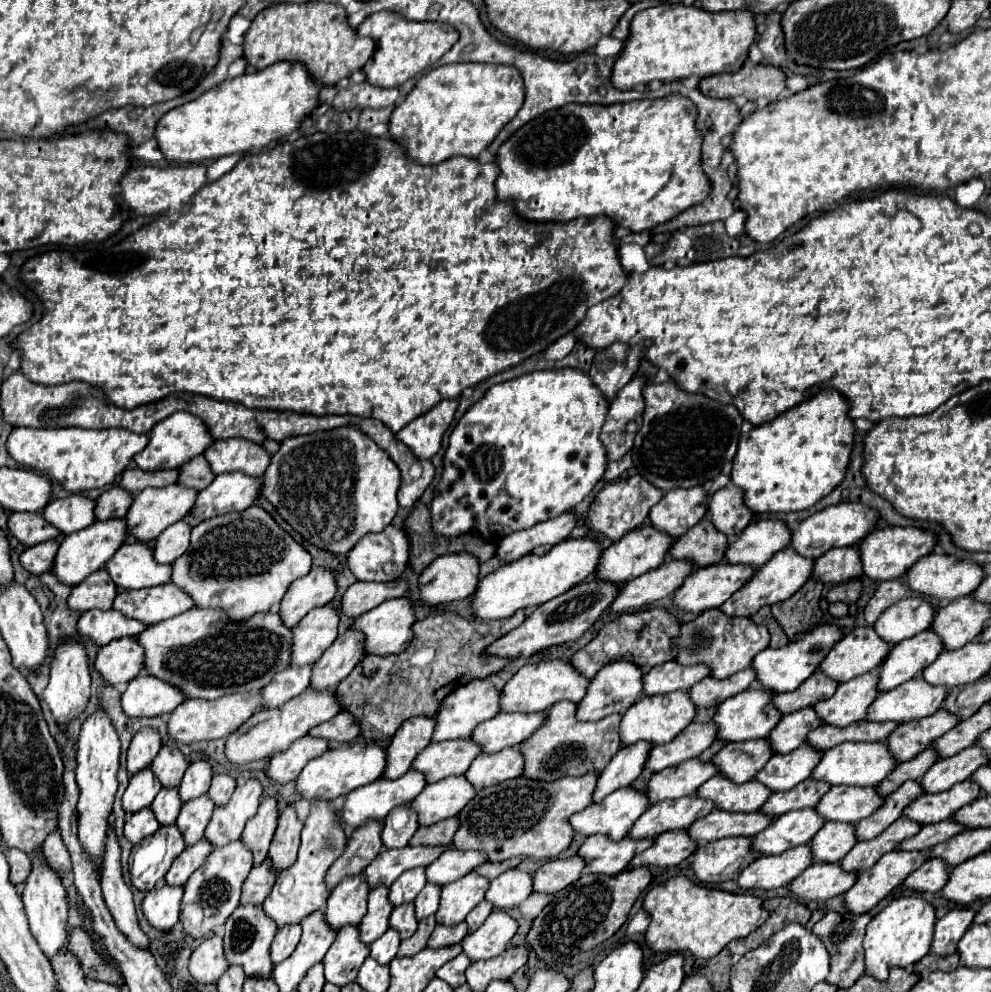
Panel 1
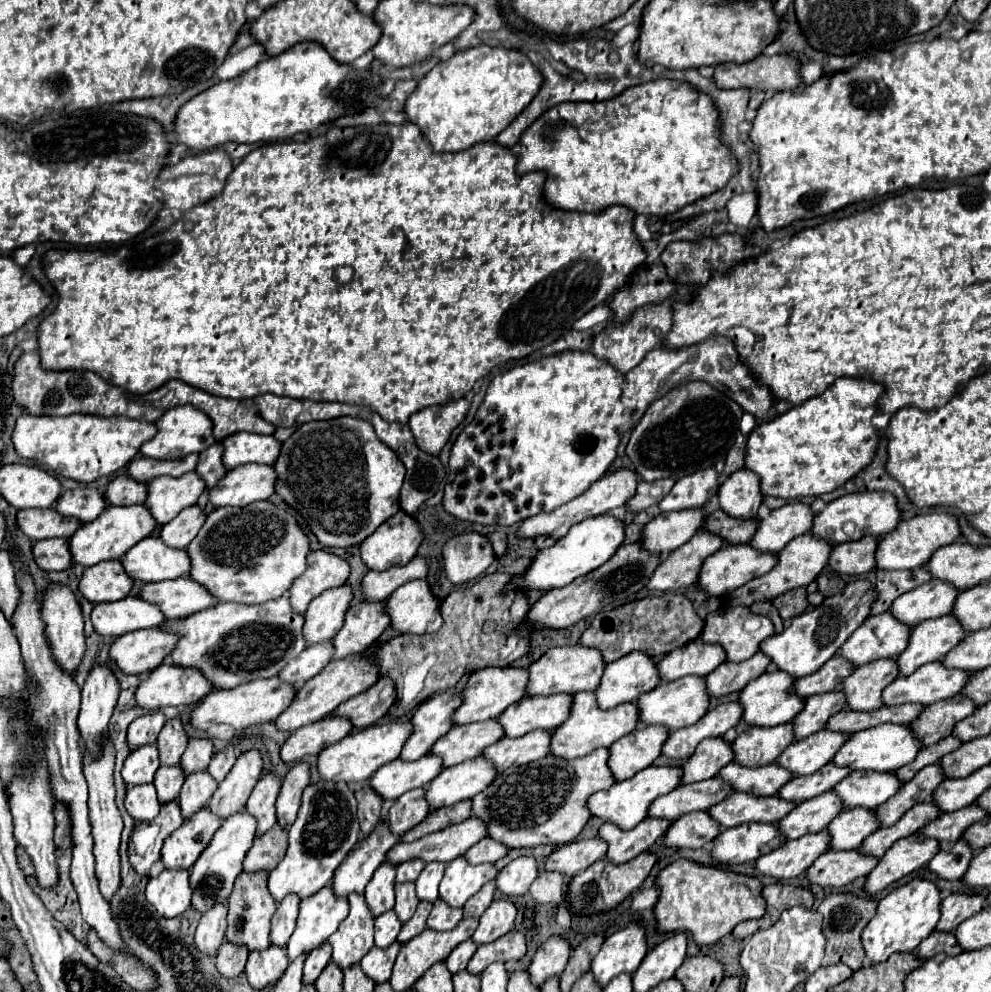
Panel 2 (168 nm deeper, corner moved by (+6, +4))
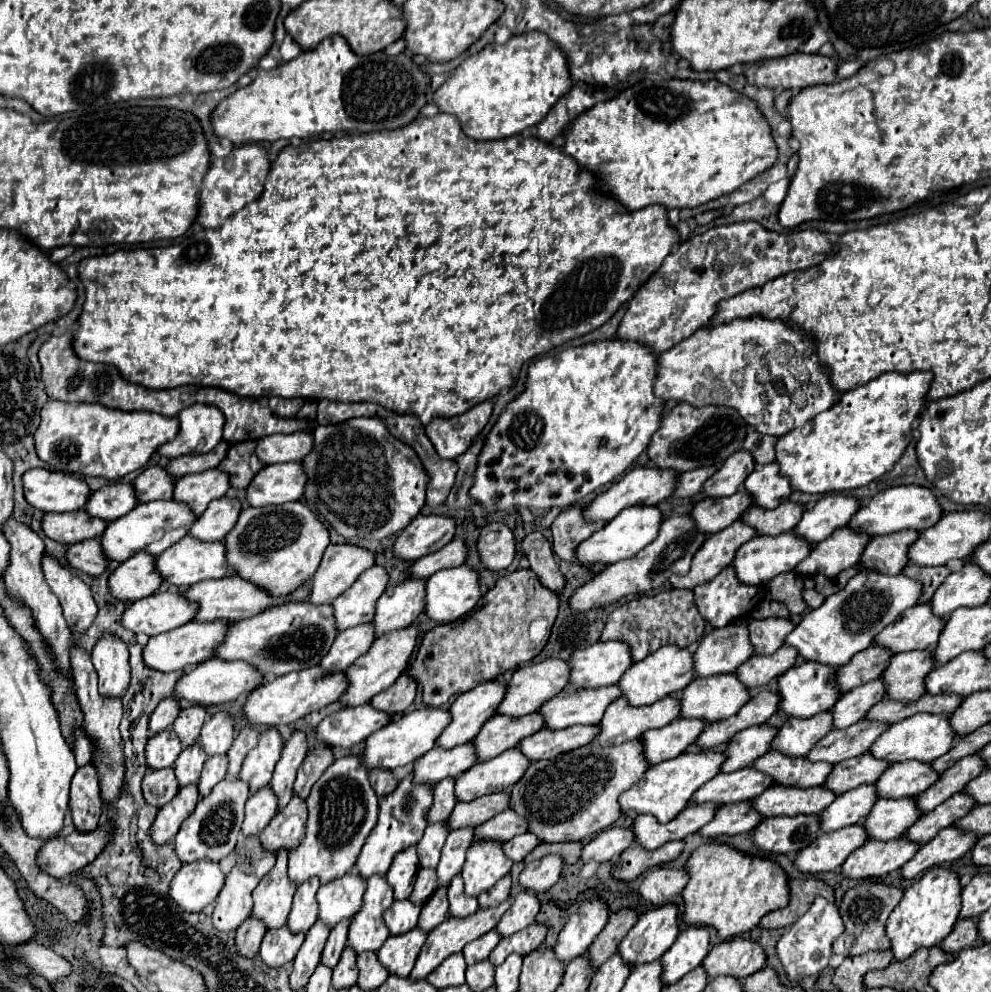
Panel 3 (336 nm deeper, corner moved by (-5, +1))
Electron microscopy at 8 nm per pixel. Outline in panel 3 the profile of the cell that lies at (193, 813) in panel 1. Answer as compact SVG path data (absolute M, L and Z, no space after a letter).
M213 755L213 759L207 759L199 779L201 797L205 797L225 775L227 775L227 755Z

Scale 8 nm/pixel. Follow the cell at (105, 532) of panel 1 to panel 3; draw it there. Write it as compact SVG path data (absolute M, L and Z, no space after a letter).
M171 499L171 501L139 503L133 511L129 511L121 519L109 523L109 527L105 529L105 533L101 537L101 545L103 545L107 559L119 561L119 563L127 561L129 557L137 555L139 551L147 551L151 555L161 555L161 551L165 551L173 543L181 541L189 533L191 525L195 521L197 521L197 517L181 501Z

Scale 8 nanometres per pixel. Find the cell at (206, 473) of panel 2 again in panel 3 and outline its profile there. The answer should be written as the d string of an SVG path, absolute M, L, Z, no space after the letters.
M245 441L245 443L235 443L231 445L227 457L219 465L219 469L231 473L231 487L235 489L245 489L253 481L253 475L265 467L255 455L255 441Z

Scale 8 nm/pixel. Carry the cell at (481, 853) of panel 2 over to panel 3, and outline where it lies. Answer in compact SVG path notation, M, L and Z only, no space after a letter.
M523 833L523 835L517 835L515 839L509 839L509 843L505 843L505 855L509 855L509 859L513 861L523 861L537 845L541 843L541 839L537 839L537 835L533 833Z

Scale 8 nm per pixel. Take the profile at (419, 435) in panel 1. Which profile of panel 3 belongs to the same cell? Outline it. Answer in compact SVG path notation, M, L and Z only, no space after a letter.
M483 401L467 413L451 419L433 419L425 431L443 459L457 459L463 455L473 439L483 431L493 413L493 401Z

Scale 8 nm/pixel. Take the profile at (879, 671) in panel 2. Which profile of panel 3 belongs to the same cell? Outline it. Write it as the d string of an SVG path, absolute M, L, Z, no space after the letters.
M931 649L897 653L881 675L887 685L887 697L897 701L921 699L925 695L925 675L929 675L933 667Z

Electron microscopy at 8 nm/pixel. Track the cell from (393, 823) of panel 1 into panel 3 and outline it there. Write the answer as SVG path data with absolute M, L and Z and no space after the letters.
M443 779L441 783L435 785L435 799L433 799L433 807L427 813L427 821L435 823L435 821L447 819L455 807L455 803L457 803L455 779Z

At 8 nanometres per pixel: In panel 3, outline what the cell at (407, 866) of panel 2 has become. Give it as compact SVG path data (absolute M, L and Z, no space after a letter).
M429 823L421 841L417 843L417 855L419 855L419 865L421 867L437 867L441 849L445 845L445 839L449 835L449 823Z

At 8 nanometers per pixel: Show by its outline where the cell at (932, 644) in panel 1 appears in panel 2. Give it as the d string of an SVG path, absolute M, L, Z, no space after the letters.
M950 614L918 624L910 632L906 650L896 658L898 674L910 676L922 664L942 660L942 656L950 652L964 638L964 634L962 626Z

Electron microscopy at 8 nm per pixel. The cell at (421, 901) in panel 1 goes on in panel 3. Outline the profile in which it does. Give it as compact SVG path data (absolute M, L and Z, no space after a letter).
M463 827L463 829L453 829L447 837L447 843L443 845L441 851L441 861L437 865L437 875L439 875L439 885L451 883L451 879L461 871L465 863L465 853L473 841L473 827Z

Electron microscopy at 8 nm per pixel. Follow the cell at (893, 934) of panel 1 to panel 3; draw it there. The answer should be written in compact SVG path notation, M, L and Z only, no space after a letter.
M935 867L935 869L927 871L919 881L915 881L913 885L909 885L905 889L905 895L903 895L901 903L889 915L887 937L891 939L891 949L895 953L895 959L897 961L905 961L921 947L939 945L953 931L955 921L959 919L959 911L961 911L961 885L959 885L957 873L953 873L951 869L945 869L945 867Z

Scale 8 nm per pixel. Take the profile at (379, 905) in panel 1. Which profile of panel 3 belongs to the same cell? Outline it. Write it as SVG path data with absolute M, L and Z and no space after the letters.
M415 847L401 851L401 855L393 859L393 867L389 867L385 877L395 891L395 899L407 899L411 895L417 869L419 869L419 859L417 859Z

